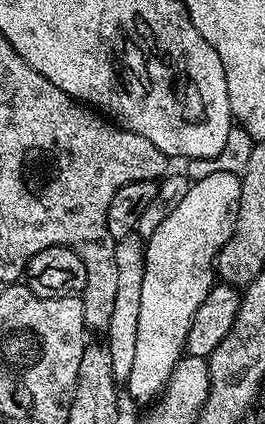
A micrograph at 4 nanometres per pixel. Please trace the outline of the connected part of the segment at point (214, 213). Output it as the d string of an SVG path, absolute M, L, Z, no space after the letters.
M216 173L207 175L200 181L191 181L182 202L178 202L178 206L174 206L174 210L170 210L170 214L166 214L165 221L162 226L158 226L158 230L154 230L154 234L146 237L144 246L144 273L142 274L142 298L138 306L138 343L136 353L134 354L134 367L130 369L126 381L128 392L137 400L138 403L147 405L149 402L155 401L156 397L163 392L168 384L170 374L174 370L174 366L179 362L181 356L185 355L184 343L186 342L186 334L190 330L190 322L194 322L194 310L198 310L198 306L202 306L202 298L206 298L206 294L210 294L214 283L214 269L216 266L216 255L222 250L222 246L230 238L232 233L232 222L236 219L236 207L240 205L240 176L234 173Z

